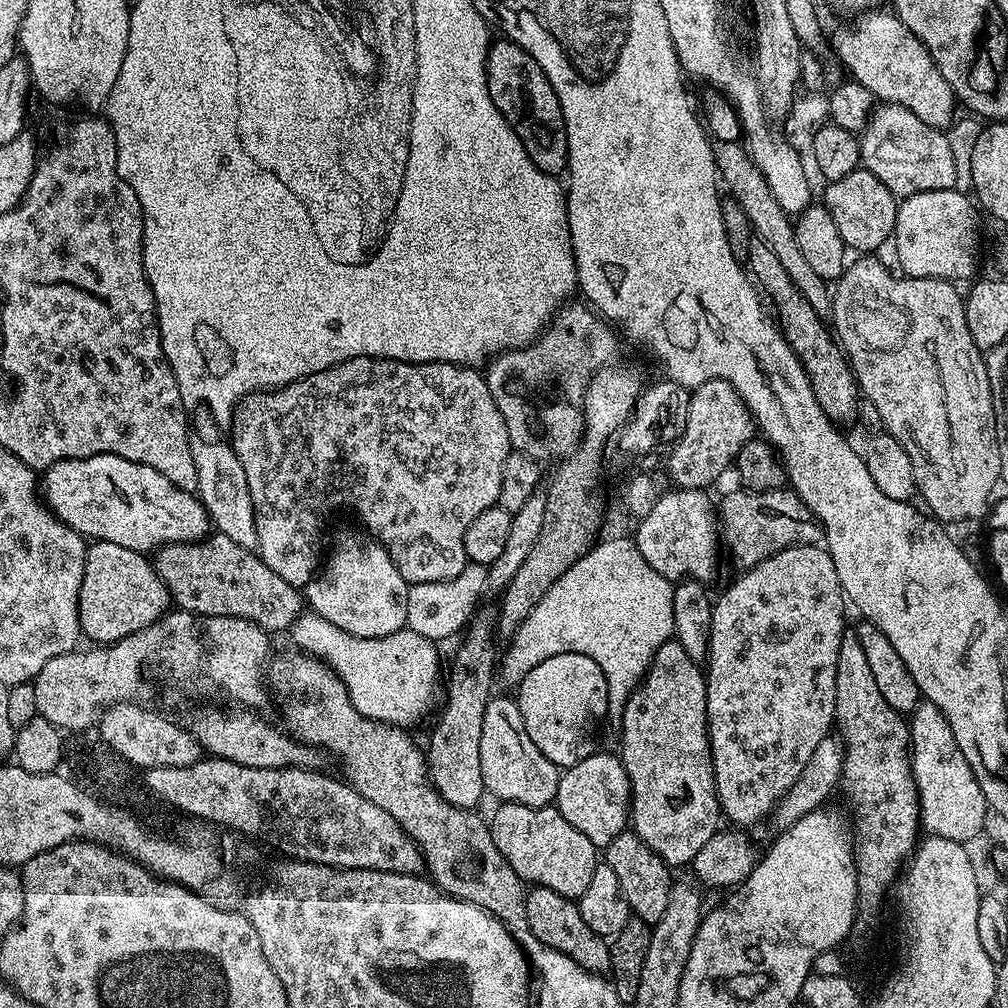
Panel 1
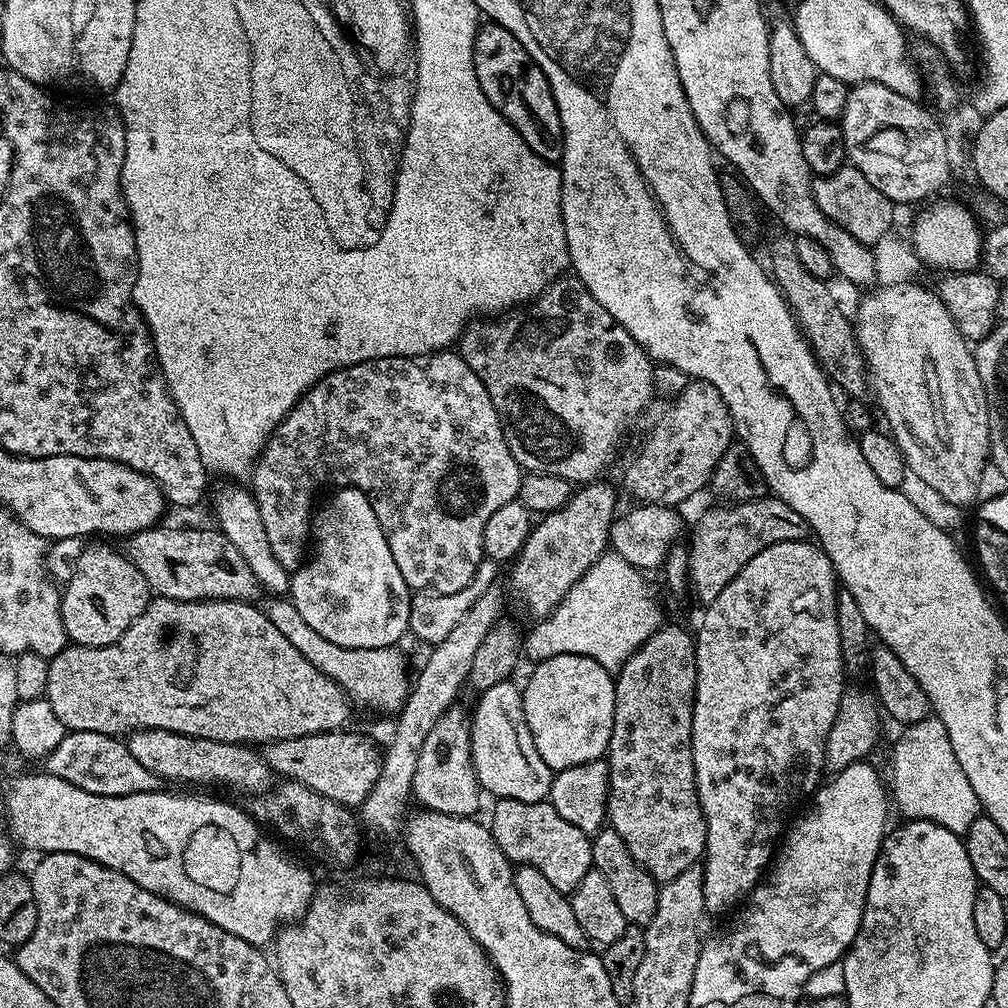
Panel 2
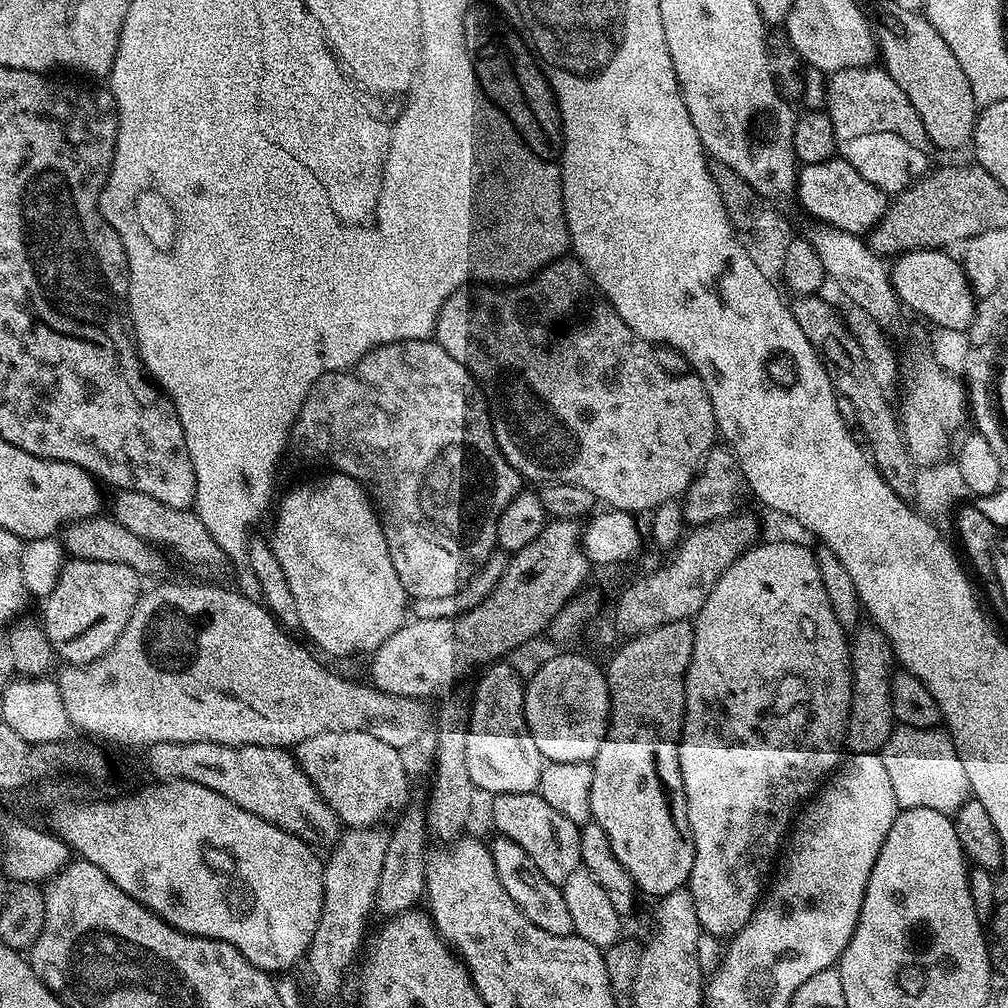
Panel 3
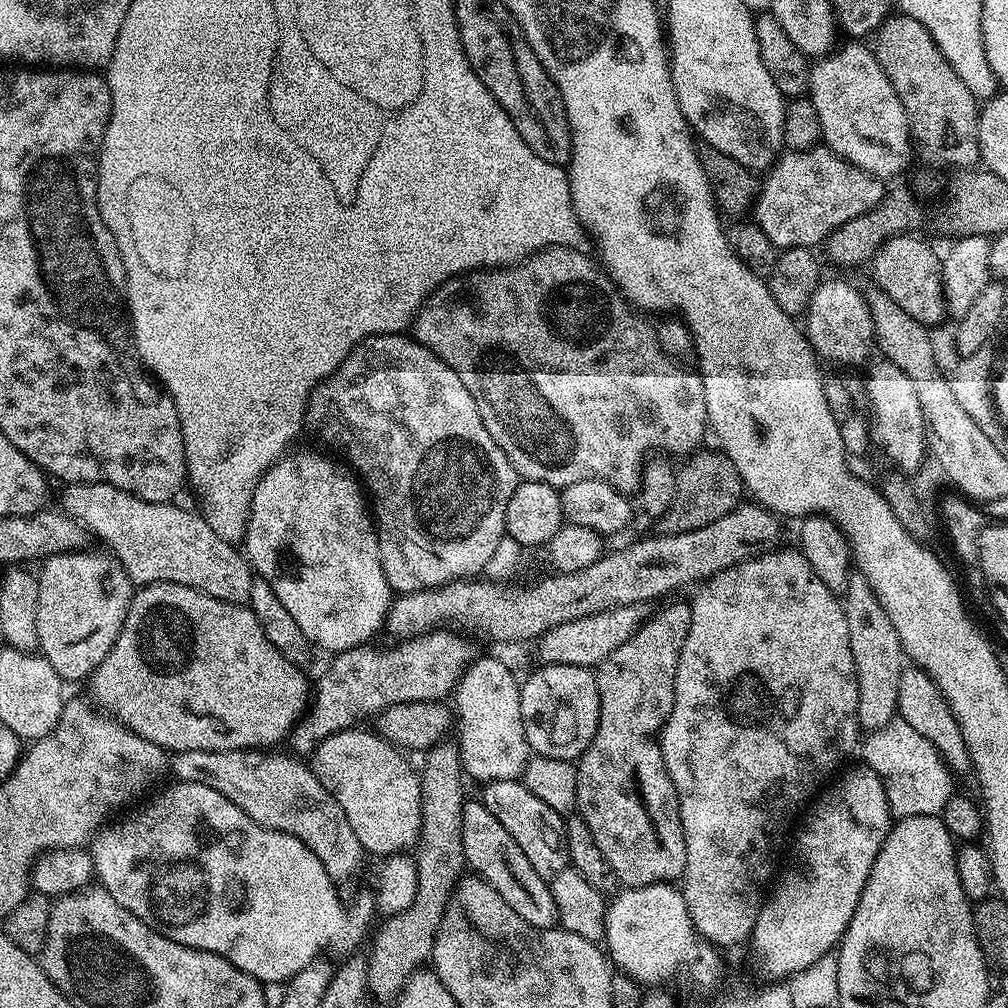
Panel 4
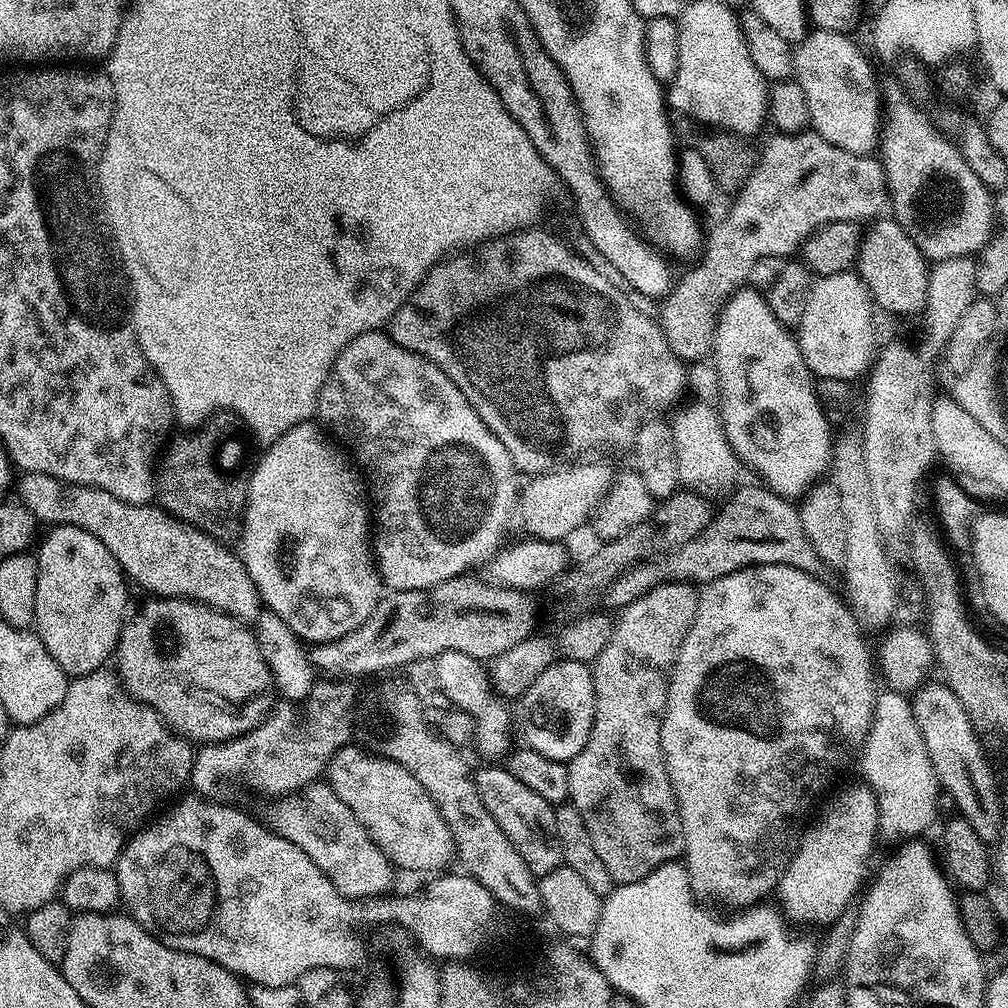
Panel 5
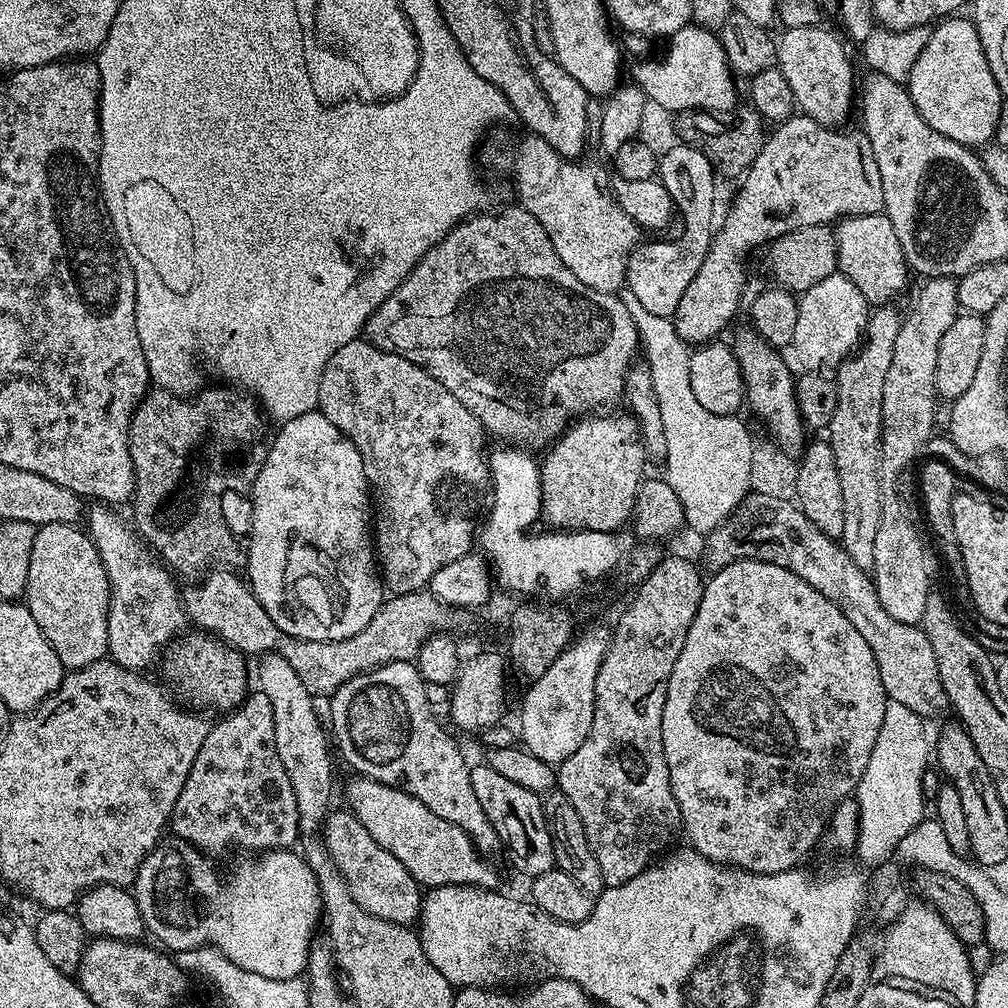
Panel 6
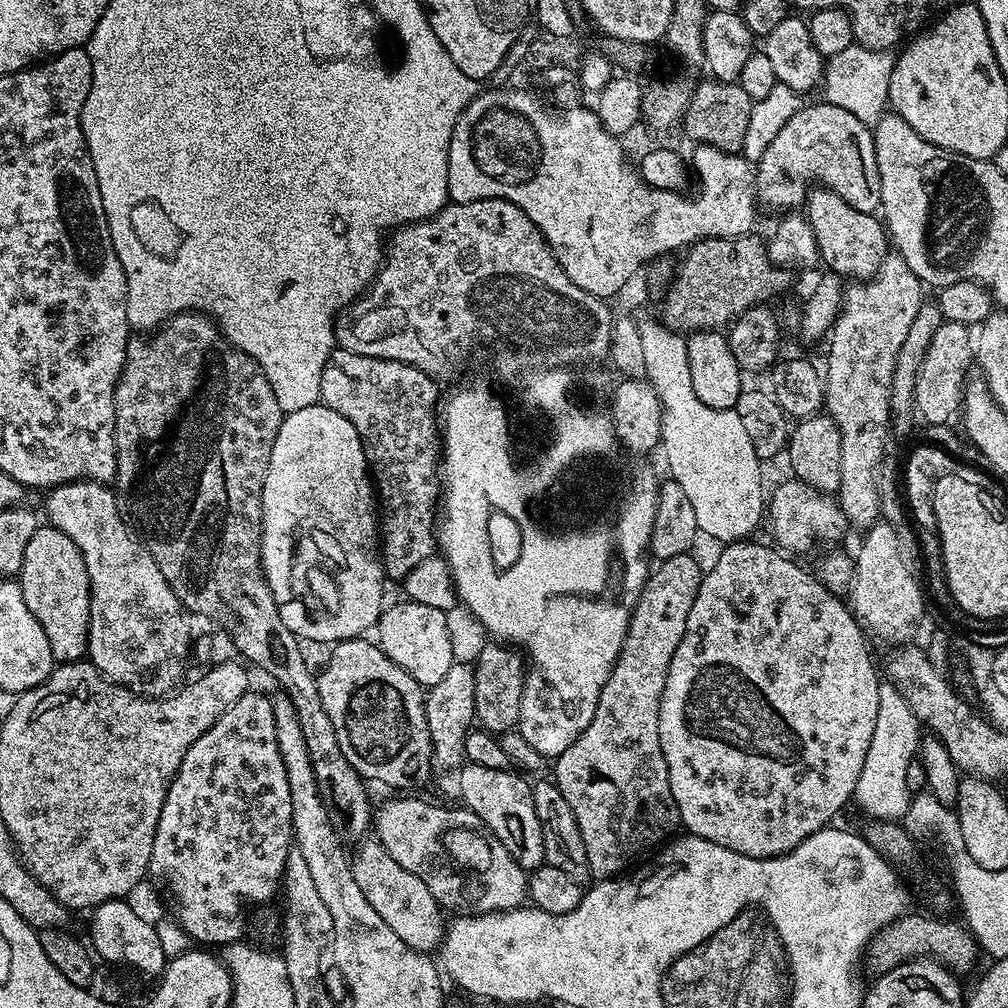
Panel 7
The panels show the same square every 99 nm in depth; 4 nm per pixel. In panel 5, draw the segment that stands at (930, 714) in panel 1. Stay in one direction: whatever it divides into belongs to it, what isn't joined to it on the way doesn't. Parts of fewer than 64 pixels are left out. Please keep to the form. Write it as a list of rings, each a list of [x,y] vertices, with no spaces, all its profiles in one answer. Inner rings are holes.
[[[884,690],[876,697],[872,725],[868,731],[868,737],[864,743],[864,750],[858,760],[859,767],[864,767],[863,779],[866,781],[872,793],[876,795],[878,802],[878,826],[880,827],[879,839],[889,840],[892,846],[899,845],[923,837],[924,831],[938,819],[936,797],[938,785],[934,766],[930,762],[930,754],[926,750],[926,742],[922,742],[922,730],[918,722],[914,722],[914,710],[912,701],[903,692]]]

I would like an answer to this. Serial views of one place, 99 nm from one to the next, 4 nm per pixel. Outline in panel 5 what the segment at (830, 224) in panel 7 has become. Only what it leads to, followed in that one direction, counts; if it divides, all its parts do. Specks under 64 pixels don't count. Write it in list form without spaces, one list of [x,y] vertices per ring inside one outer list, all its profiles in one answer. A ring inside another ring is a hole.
[[[895,218],[884,219],[877,219],[871,225],[873,228],[863,233],[860,257],[856,259],[855,271],[868,288],[873,305],[881,313],[893,312],[896,316],[923,313],[928,289],[929,265],[918,250],[918,246],[914,246],[910,234],[902,230],[900,223]]]

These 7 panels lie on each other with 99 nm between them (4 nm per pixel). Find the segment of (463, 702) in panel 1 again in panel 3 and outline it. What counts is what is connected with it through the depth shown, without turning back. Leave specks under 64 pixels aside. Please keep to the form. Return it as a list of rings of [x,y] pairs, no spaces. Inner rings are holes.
[[[409,803],[403,809],[400,821],[388,832],[388,845],[386,855],[382,862],[382,874],[378,877],[378,890],[374,905],[381,917],[391,918],[403,912],[413,911],[416,904],[425,899],[424,887],[426,886],[426,825],[424,814],[426,808],[423,803]]]

